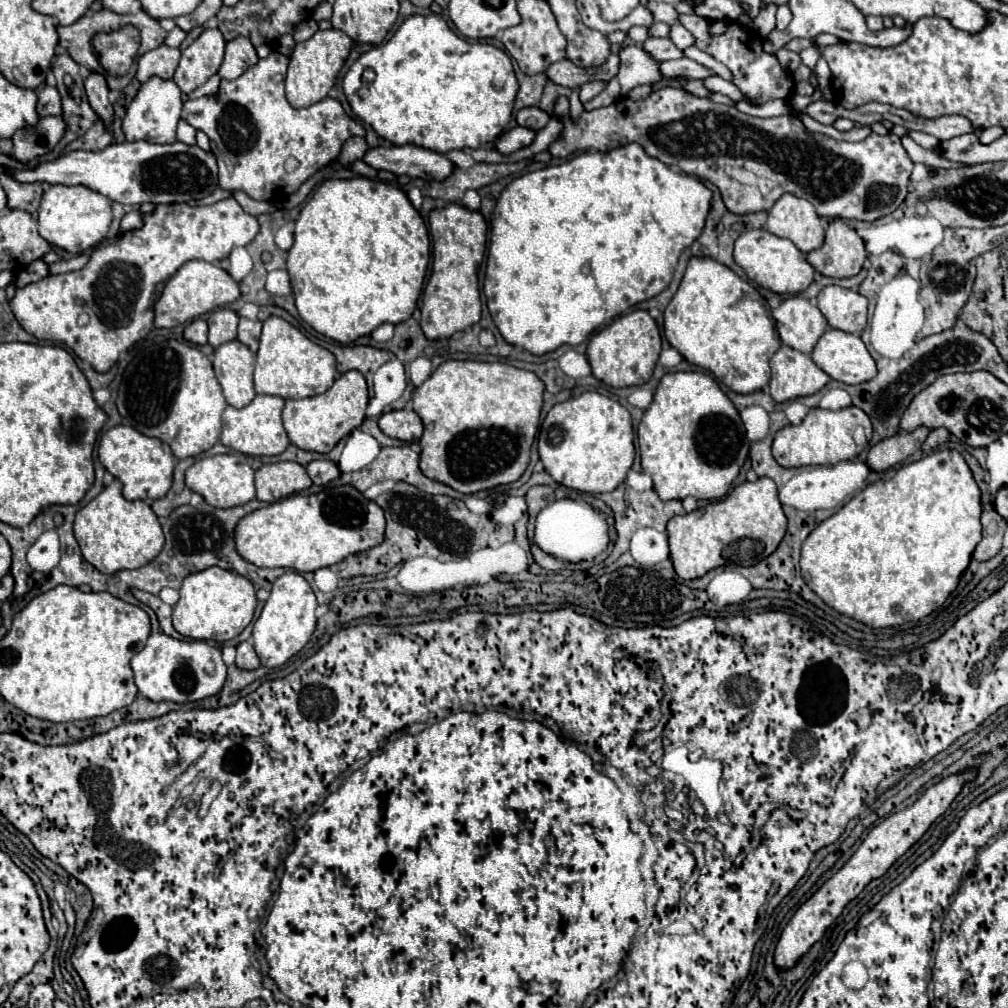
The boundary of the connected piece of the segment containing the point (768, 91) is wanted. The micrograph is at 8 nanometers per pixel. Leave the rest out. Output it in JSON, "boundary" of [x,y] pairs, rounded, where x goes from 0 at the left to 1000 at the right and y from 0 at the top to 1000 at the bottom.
{"boundary":[[[675,15],[675,23],[690,35],[690,47],[696,51],[704,53],[708,59],[716,61],[726,72],[728,72],[728,82],[734,86],[734,90],[742,96],[746,96],[752,102],[760,102],[762,98],[784,98],[788,92],[788,80],[786,76],[774,66],[772,59],[768,55],[758,55],[758,53],[746,53],[744,47],[734,41],[730,29],[724,23],[714,23],[714,21],[702,21],[692,15]]]}

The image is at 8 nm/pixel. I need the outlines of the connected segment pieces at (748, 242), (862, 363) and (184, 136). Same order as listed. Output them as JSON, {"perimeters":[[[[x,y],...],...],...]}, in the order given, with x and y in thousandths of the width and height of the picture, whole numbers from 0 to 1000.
{"perimeters":[[[[748,227],[734,233],[728,241],[728,259],[736,265],[742,277],[774,293],[786,293],[798,289],[808,275],[808,265],[800,259],[798,251],[784,237],[770,235],[760,227]]],[[[821,326],[810,340],[806,354],[827,378],[841,382],[857,380],[871,370],[857,338],[851,332],[833,326]]],[[[185,120],[177,122],[177,138],[183,142],[194,142],[194,128],[190,124],[187,124]]]]}

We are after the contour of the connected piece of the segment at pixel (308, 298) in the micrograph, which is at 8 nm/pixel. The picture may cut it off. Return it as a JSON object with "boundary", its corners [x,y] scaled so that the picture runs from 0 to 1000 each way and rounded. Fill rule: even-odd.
{"boundary":[[[352,175],[323,178],[304,199],[294,219],[292,243],[286,249],[286,273],[298,314],[331,339],[347,341],[367,332],[379,320],[393,322],[407,316],[419,289],[425,259],[425,227],[403,191],[387,182]]]}

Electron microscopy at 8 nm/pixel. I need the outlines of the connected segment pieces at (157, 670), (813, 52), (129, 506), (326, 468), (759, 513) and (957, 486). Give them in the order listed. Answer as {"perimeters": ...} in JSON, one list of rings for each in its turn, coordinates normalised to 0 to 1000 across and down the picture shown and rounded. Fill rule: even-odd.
{"perimeters":[[[[165,628],[149,630],[143,644],[131,652],[131,664],[139,689],[151,695],[200,695],[216,689],[224,676],[224,660],[218,652],[218,644],[206,640],[204,636],[181,636],[167,632]]],[[[802,47],[802,49],[798,49],[798,51],[794,53],[794,57],[796,57],[796,63],[798,63],[798,64],[802,64],[804,68],[808,68],[808,66],[810,66],[810,61],[812,61],[812,57],[813,57],[813,49],[812,49],[812,47]]],[[[113,475],[107,483],[103,483],[103,487],[97,493],[93,493],[85,503],[81,503],[75,509],[73,531],[75,531],[75,537],[79,539],[79,545],[81,545],[83,555],[89,561],[93,561],[99,568],[107,568],[107,570],[113,570],[113,568],[117,568],[121,564],[137,564],[137,563],[143,563],[163,543],[163,529],[161,529],[161,523],[159,523],[157,513],[153,511],[151,503],[145,501],[143,497],[125,497],[121,493],[121,479],[117,475]]],[[[313,455],[313,457],[310,457],[304,463],[304,467],[306,467],[306,471],[308,471],[312,481],[323,481],[323,479],[327,479],[327,477],[337,473],[335,461],[325,457],[325,455]]],[[[754,473],[748,479],[740,477],[732,483],[728,483],[728,487],[714,497],[706,497],[700,503],[694,503],[687,509],[667,513],[663,517],[661,529],[663,529],[663,535],[665,535],[665,555],[669,559],[671,568],[677,574],[692,574],[692,572],[700,570],[702,566],[706,566],[710,563],[750,561],[752,557],[766,551],[770,547],[770,543],[774,541],[778,529],[780,529],[780,511],[776,507],[774,497],[772,497],[770,479],[762,473]]],[[[933,445],[923,449],[921,453],[901,459],[897,461],[885,475],[877,475],[877,477],[869,477],[863,479],[859,485],[855,485],[851,491],[847,491],[831,509],[827,509],[825,513],[821,513],[819,517],[815,517],[796,539],[796,553],[794,553],[794,564],[798,570],[798,576],[802,578],[802,582],[825,604],[829,604],[831,608],[845,612],[861,622],[873,624],[873,622],[889,622],[901,616],[913,616],[915,612],[923,610],[927,604],[931,604],[938,592],[948,584],[952,570],[958,566],[964,549],[974,533],[974,523],[972,523],[972,511],[974,511],[974,499],[972,499],[972,485],[964,473],[962,463],[958,461],[956,453],[948,447],[948,445]]]]}

